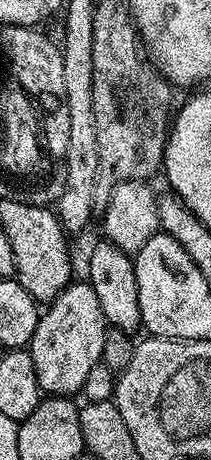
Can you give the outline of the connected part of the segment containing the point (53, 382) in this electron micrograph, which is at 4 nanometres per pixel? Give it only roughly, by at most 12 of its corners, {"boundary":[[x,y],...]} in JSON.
{"boundary":[[88,281],[48,303],[27,347],[45,396],[80,395],[107,323]]}

